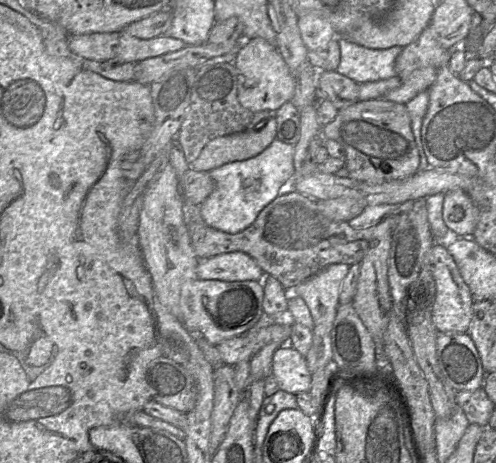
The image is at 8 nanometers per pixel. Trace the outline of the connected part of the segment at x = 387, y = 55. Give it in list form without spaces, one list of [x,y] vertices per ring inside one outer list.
[[[336,36],[340,47],[340,63],[336,72],[358,84],[386,80],[396,76],[395,59],[403,50],[393,46],[388,49],[369,49]]]

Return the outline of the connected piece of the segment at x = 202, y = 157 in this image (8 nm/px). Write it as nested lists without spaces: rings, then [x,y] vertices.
[[[274,114],[260,129],[247,130],[211,140],[202,150],[190,168],[210,172],[225,164],[244,161],[262,153],[276,138]]]

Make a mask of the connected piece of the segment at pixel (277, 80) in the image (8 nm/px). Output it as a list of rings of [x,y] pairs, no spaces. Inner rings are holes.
[[[261,37],[244,40],[233,63],[238,74],[238,100],[244,108],[252,112],[274,113],[284,103],[292,100],[294,77],[276,45]]]

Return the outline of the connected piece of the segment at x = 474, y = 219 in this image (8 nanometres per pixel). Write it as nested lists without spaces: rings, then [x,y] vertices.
[[[452,190],[445,193],[442,217],[453,235],[472,239],[479,220],[479,208],[467,192]]]

